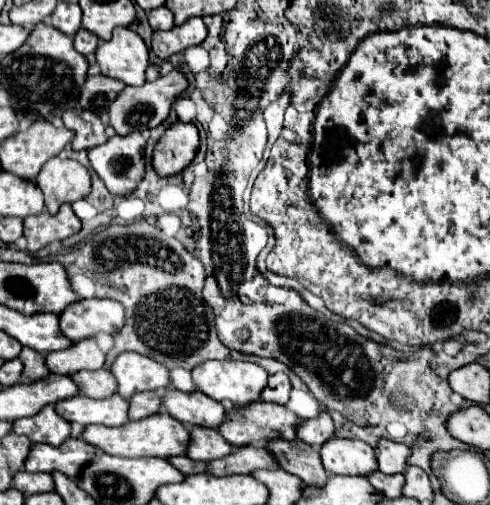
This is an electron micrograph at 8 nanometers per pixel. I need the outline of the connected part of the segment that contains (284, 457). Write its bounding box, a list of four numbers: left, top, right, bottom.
[266,440,326,486]

